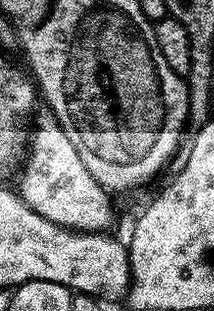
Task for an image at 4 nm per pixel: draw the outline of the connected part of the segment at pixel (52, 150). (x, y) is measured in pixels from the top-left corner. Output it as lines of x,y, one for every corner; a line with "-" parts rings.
51,110
43,111
37,111
34,116
36,129
31,129
30,151
18,176
20,197
30,206
30,210
42,214
42,218
54,222
59,228
107,233
116,216
109,189
97,182
94,174
90,174
78,156
78,150
74,150
74,142
66,138
66,130
62,130
55,114

